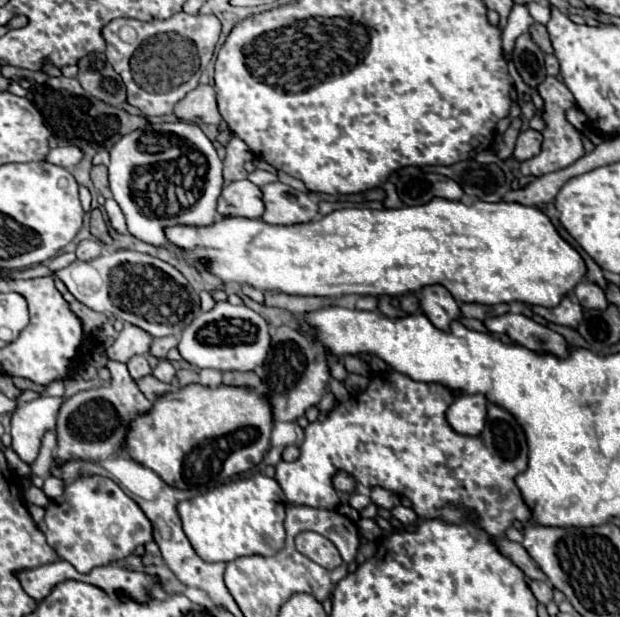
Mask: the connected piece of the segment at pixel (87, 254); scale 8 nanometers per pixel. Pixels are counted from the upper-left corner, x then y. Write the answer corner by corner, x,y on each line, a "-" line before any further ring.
85,239
77,247
77,259
81,259
81,261
91,261
99,253
101,253
101,243
99,241
93,241
93,239

